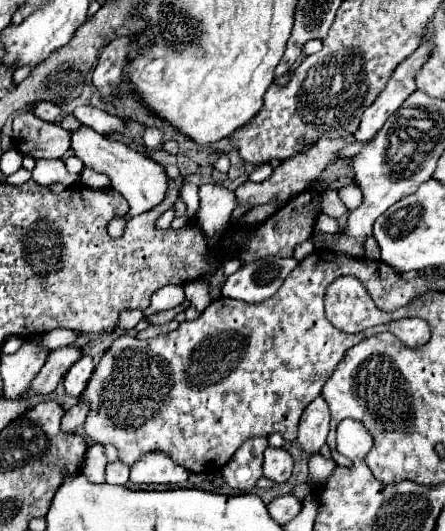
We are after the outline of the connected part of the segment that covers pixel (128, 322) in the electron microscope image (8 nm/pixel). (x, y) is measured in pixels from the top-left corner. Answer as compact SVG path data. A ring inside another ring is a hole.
M130 310L130 312L124 312L124 314L122 314L122 322L120 322L118 326L120 326L120 328L134 328L142 318L144 318L144 312Z

